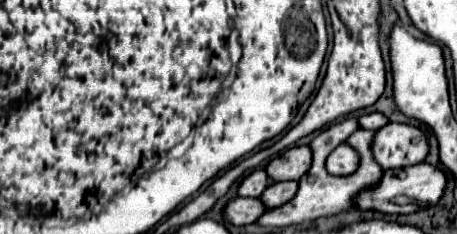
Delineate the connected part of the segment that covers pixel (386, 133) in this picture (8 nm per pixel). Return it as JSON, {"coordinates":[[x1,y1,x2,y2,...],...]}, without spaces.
{"coordinates":[[388,123,376,131,374,157,384,169,418,165,430,153,430,141,420,127,408,123]]}

